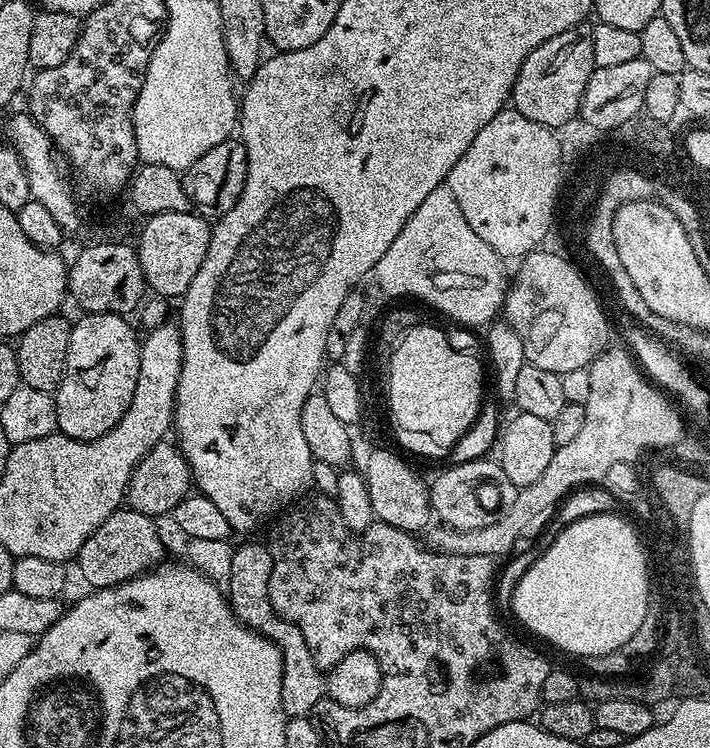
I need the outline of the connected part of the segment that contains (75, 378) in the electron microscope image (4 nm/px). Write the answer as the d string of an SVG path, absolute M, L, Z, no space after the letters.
M90 312L81 317L80 321L72 324L70 346L66 350L66 370L54 393L56 426L63 436L75 440L96 440L120 421L134 398L134 386L138 386L141 341L138 336L136 340L136 332L124 316L113 312Z

